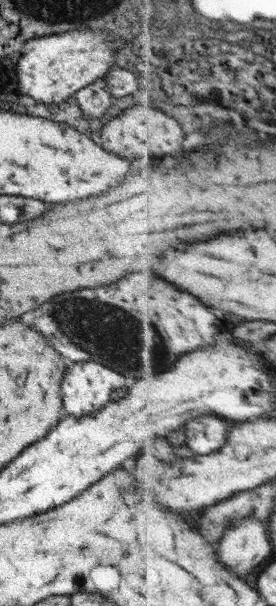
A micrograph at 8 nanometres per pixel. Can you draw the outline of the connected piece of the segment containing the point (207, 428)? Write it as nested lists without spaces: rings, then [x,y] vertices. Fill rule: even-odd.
[[[214,414],[202,415],[188,421],[183,427],[186,446],[194,453],[208,455],[221,450],[229,438],[234,421]]]

